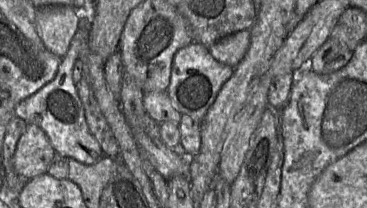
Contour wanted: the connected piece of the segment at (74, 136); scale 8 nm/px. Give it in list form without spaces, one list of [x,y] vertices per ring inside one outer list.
[[[80,20],[80,28],[71,41],[67,53],[62,57],[55,78],[36,93],[20,102],[16,106],[16,114],[21,112],[22,118],[28,124],[40,127],[49,138],[56,153],[67,159],[75,159],[83,164],[91,165],[98,162],[104,154],[89,130],[84,109],[77,93],[77,85],[72,79],[74,65],[79,60],[83,48],[83,38],[85,38],[84,22]]]

